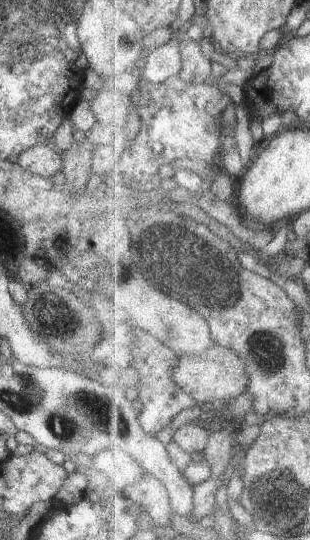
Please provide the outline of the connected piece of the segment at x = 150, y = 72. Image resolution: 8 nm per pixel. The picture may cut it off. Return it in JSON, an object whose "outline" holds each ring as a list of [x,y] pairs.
{"outline":[[[171,42],[149,52],[141,67],[143,86],[147,83],[162,83],[169,77],[178,76],[183,70],[183,63],[183,55],[177,43]]]}

